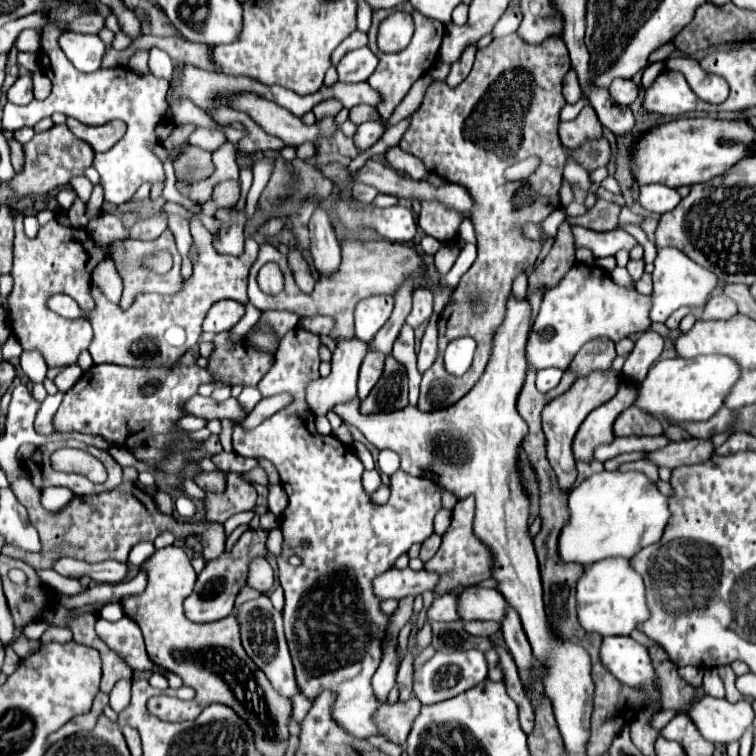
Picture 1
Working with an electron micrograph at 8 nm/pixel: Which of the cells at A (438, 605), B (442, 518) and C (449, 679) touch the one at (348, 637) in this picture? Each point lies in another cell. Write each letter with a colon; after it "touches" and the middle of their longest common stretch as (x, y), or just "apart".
A: apart
B: touches (434, 518)
C: apart

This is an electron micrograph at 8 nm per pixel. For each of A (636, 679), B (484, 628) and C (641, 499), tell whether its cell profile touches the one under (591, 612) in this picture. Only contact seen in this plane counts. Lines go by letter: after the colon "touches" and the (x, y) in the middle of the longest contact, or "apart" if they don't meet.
A: touches (615, 635)
B: apart
C: touches (606, 558)

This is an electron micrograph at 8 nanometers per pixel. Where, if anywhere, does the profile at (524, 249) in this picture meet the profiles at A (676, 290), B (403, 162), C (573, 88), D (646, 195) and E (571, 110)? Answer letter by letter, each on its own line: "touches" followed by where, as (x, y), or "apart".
A: apart
B: touches (416, 157)
C: touches (561, 85)
D: apart
E: touches (560, 112)

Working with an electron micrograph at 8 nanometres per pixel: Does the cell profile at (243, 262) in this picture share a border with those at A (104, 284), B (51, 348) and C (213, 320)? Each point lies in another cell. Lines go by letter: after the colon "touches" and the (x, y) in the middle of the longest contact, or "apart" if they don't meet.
A: touches (104, 295)
B: touches (92, 331)
C: touches (214, 303)

